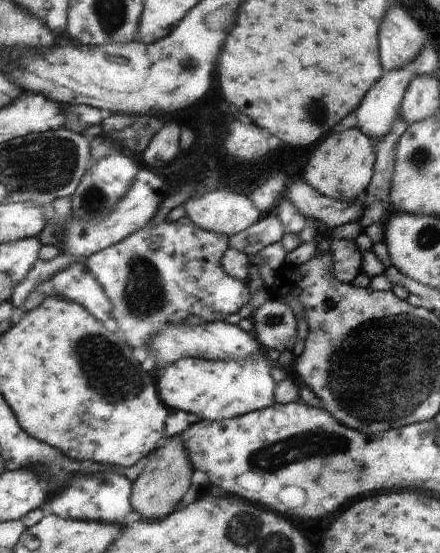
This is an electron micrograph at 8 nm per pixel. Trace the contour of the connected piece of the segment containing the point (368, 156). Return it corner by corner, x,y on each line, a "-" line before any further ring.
359,128
345,129
343,132
331,131
317,147
311,167
305,171
305,181
315,191
333,200
353,202
365,194
371,183
376,162
375,140
365,135

